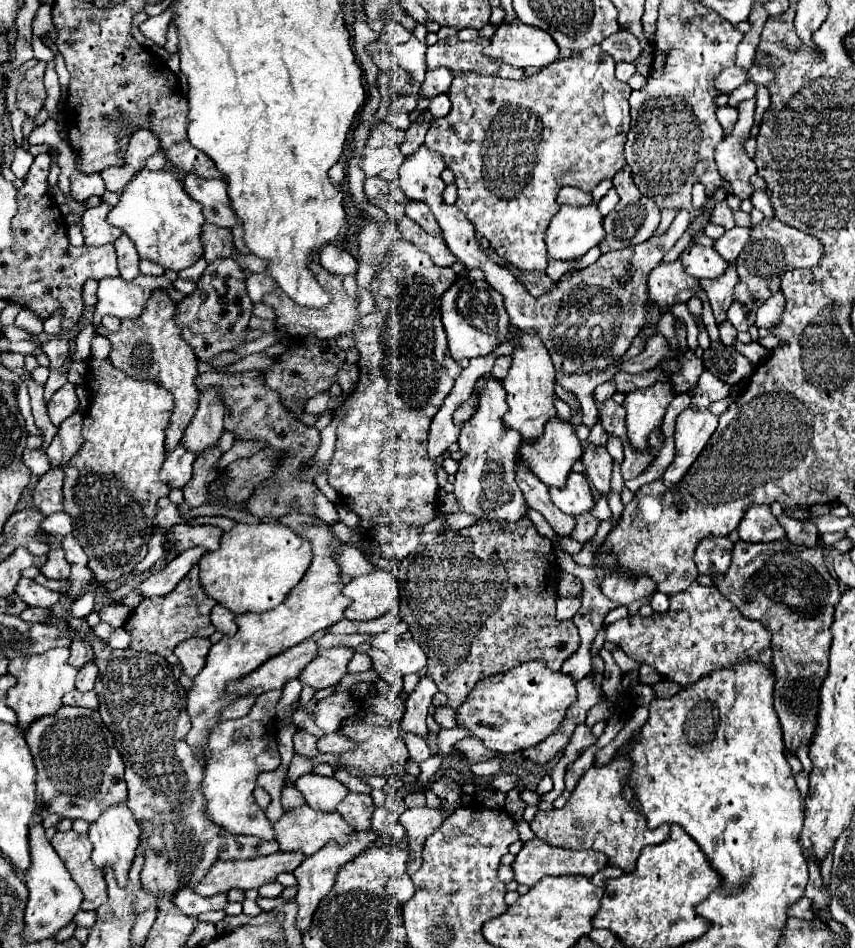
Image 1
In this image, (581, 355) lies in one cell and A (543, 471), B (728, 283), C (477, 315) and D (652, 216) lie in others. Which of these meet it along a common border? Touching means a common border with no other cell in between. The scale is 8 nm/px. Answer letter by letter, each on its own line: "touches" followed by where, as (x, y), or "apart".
A: apart
B: apart
C: touches (503, 298)
D: touches (628, 245)

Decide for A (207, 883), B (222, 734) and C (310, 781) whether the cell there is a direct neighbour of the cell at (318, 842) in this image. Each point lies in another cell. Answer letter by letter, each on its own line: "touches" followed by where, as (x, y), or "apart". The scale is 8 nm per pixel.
A: touches (293, 851)
B: touches (274, 832)
C: touches (319, 809)

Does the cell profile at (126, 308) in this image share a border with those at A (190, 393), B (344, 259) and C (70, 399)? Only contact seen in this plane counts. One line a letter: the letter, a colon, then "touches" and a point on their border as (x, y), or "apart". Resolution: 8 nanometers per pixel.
A: touches (144, 306)
B: apart
C: apart

